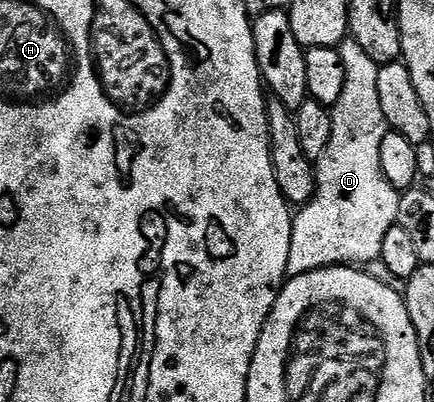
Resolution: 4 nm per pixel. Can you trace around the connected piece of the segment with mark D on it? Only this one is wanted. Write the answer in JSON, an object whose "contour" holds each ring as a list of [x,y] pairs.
{"contour":[[[352,39],[342,42],[340,52],[344,59],[344,92],[332,107],[332,143],[328,143],[328,151],[324,151],[316,163],[314,198],[309,205],[301,206],[293,214],[292,243],[286,268],[290,277],[326,269],[330,265],[369,266],[369,261],[377,262],[381,258],[384,235],[388,235],[390,228],[398,224],[400,193],[392,187],[392,183],[388,183],[388,179],[384,179],[384,171],[380,169],[380,145],[388,132],[384,110],[380,107],[380,66],[365,53],[360,43]]]}

